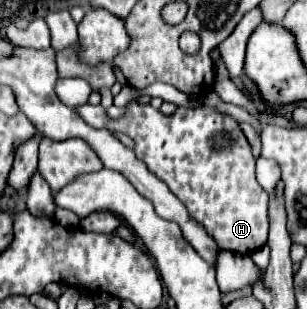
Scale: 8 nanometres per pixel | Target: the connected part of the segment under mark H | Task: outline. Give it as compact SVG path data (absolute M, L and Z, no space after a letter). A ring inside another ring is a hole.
M137 97L125 105L125 115L119 119L109 119L101 105L85 103L73 111L95 129L113 129L129 135L135 141L135 155L185 203L191 217L205 225L219 247L247 255L267 243L269 197L255 179L251 147L233 117L221 115L211 107L179 107L175 115L167 117L149 103L139 103Z

